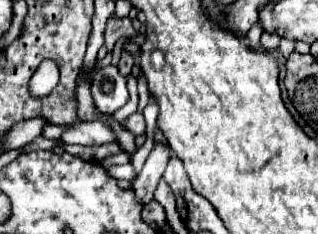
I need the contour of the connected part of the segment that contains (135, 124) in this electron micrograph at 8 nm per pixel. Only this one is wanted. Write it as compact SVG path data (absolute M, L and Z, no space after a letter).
M136 112L136 114L132 114L130 118L126 118L126 122L124 122L124 130L132 132L134 136L138 136L138 134L146 134L146 122L144 122L144 116L142 116L140 112Z

